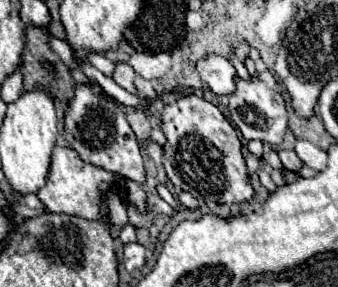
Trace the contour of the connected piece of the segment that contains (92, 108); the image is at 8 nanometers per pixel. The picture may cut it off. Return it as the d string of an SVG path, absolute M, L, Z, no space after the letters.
M96 81L74 85L74 97L66 107L62 123L64 123L62 127L64 139L80 155L80 159L104 171L118 173L136 183L144 181L144 165L140 149L136 143L136 135L126 121L126 113L110 95L104 93L104 89Z

